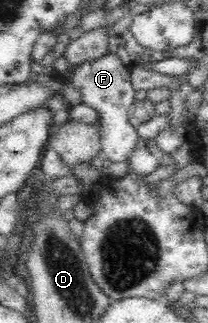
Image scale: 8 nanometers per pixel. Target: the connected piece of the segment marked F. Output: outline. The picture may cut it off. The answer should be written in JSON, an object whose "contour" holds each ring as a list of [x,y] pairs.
{"contour":[[[109,53],[92,59],[87,66],[70,67],[63,56],[53,65],[57,70],[58,77],[67,74],[74,88],[81,92],[82,101],[97,112],[98,120],[95,124],[100,135],[103,159],[113,163],[129,163],[129,157],[131,157],[137,141],[141,138],[138,134],[138,128],[129,122],[129,116],[127,116],[129,107],[136,100],[135,90],[131,86],[129,67],[123,65],[123,62],[116,55]]]}

